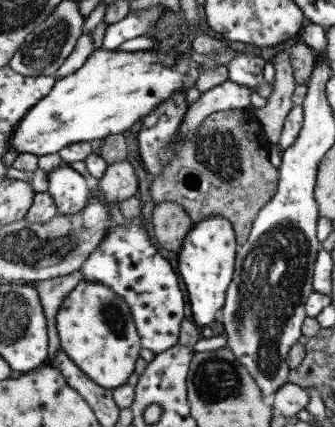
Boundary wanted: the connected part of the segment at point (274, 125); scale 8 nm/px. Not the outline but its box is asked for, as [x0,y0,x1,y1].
[255,48,296,146]

